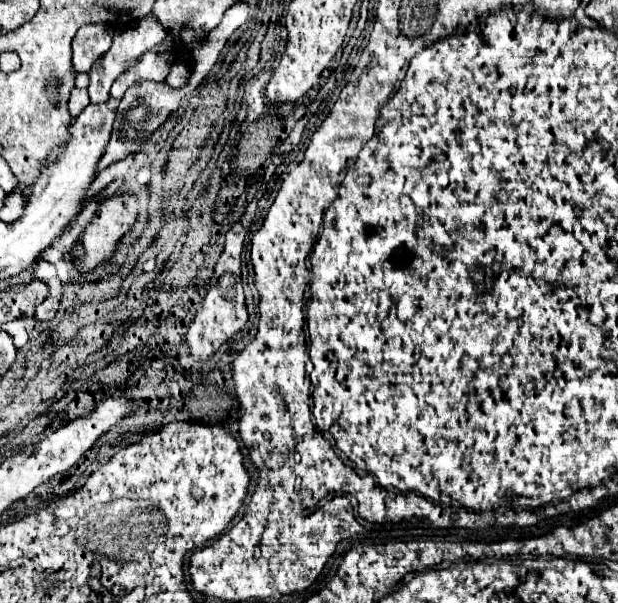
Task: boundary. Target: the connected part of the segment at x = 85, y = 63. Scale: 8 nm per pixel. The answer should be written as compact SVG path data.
M101 23L83 25L73 39L73 67L81 73L87 73L93 61L97 61L111 45L113 27Z

